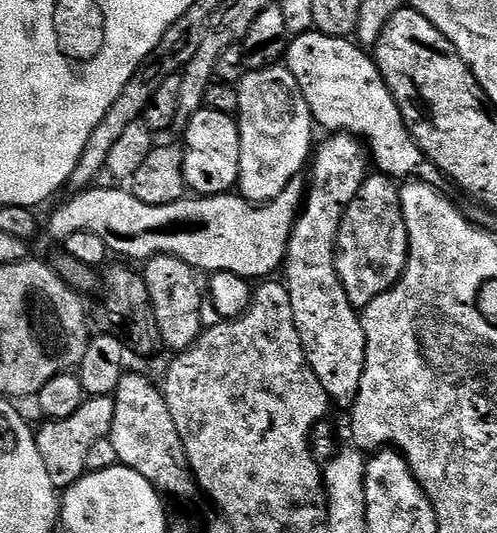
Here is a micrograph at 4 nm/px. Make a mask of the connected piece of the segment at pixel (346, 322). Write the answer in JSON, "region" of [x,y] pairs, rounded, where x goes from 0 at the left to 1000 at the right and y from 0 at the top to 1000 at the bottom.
{"region":[[[676,248],[666,255],[660,255],[660,261],[656,261],[646,274],[642,268],[642,272],[634,276],[632,295],[624,304],[624,321],[626,319],[628,336],[622,332],[616,341],[612,386],[604,392],[604,403],[596,409],[596,418],[588,430],[588,441],[579,452],[579,471],[571,482],[571,495],[567,501],[567,527],[584,548],[584,578],[592,578],[592,608],[604,625],[604,636],[608,638],[608,653],[612,655],[616,675],[624,683],[624,690],[632,698],[632,705],[640,705],[640,720],[648,720],[648,728],[656,728],[662,756],[676,760],[678,754],[684,762],[706,765],[716,756],[720,732],[728,728],[728,698],[736,690],[736,623],[732,621],[732,598],[726,583],[704,570],[704,563],[696,555],[696,540],[688,540],[688,525],[676,508],[676,452],[680,450],[680,428],[688,420],[688,405],[696,398],[696,390],[704,383],[704,375],[712,375],[712,368],[720,368],[720,353],[728,353],[732,336],[738,334],[744,325],[744,291],[726,261],[710,259],[708,253],[694,251],[690,248]]]}

